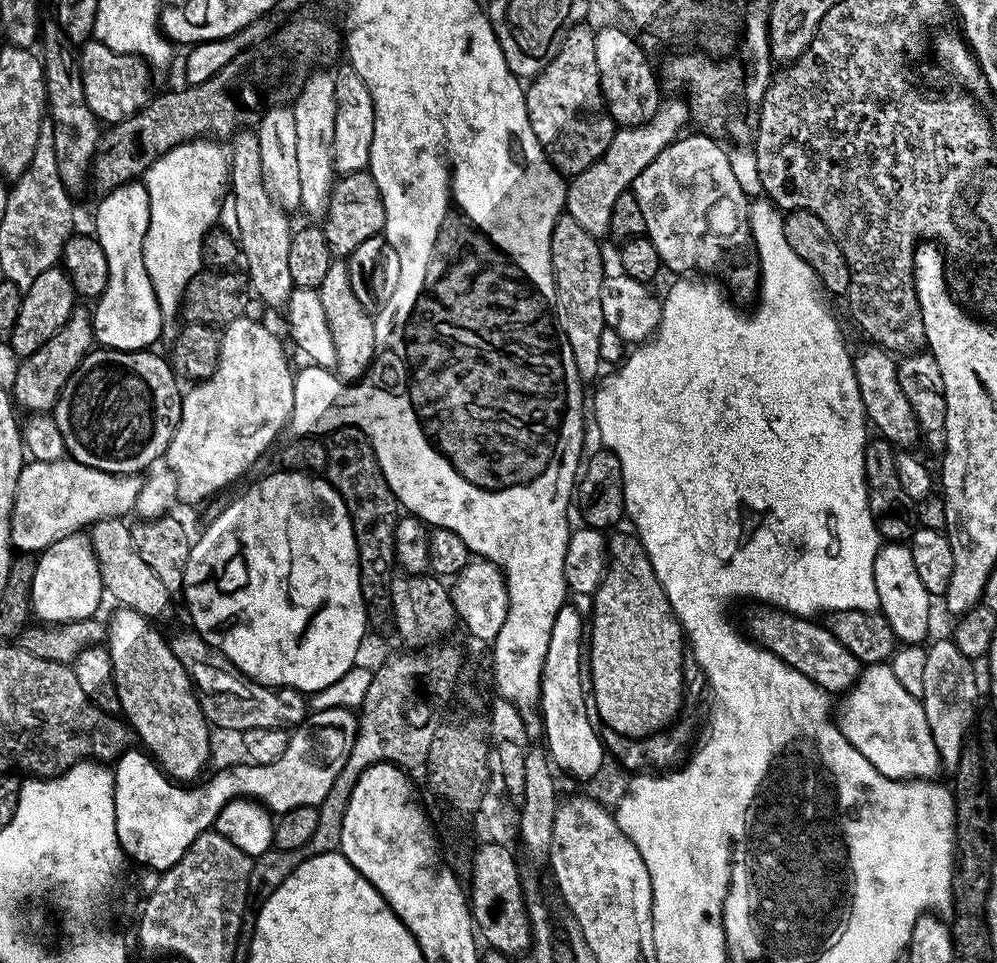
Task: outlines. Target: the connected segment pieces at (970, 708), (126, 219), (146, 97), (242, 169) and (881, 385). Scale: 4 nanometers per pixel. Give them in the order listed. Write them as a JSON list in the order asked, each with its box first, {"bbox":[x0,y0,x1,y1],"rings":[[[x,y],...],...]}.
[{"bbox":[922,638,980,770],"rings":[[[951,638],[936,640],[927,645],[926,671],[924,673],[924,694],[922,703],[926,722],[930,722],[930,730],[934,734],[934,746],[938,746],[940,767],[954,770],[958,766],[958,758],[962,754],[968,727],[973,727],[978,716],[976,699],[980,696],[980,688],[976,685],[976,672],[973,661],[958,650]]]},{"bbox":[92,180,166,352],"rings":[[[135,180],[126,182],[120,187],[105,193],[94,214],[93,235],[106,257],[107,282],[106,290],[95,301],[92,313],[93,341],[99,346],[110,349],[120,349],[123,352],[145,351],[162,334],[162,328],[166,324],[166,318],[161,314],[158,306],[157,295],[154,294],[154,286],[150,276],[146,273],[144,258],[144,244],[146,230],[150,222],[150,198],[143,181]]]},{"bbox":[78,40,152,126],"rings":[[[91,40],[81,45],[78,59],[86,104],[103,125],[109,126],[126,120],[150,101],[152,70],[143,57],[132,53],[116,52],[100,41]]]},{"bbox":[230,130,294,309],"rings":[[[241,130],[231,137],[230,167],[230,204],[232,216],[236,219],[235,235],[238,237],[242,264],[248,267],[246,279],[251,291],[264,304],[283,309],[293,290],[290,278],[290,238],[294,224],[288,221],[289,213],[274,202],[264,184],[260,140],[252,130]]]},{"bbox":[853,345,921,448],"rings":[[[867,345],[868,348],[856,352],[853,357],[855,380],[858,382],[859,396],[862,398],[867,421],[879,432],[883,439],[890,441],[895,447],[912,448],[919,443],[921,430],[914,410],[902,391],[897,380],[897,361],[895,357],[879,345]]]}]

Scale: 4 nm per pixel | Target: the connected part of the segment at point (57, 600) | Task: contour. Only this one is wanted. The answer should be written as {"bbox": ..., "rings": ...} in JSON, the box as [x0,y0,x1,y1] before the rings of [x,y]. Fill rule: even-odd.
{"bbox":[31,531,105,624],"rings":[[[83,531],[74,532],[54,542],[49,548],[35,557],[36,569],[34,570],[31,615],[37,621],[49,624],[69,624],[75,620],[90,620],[97,615],[100,608],[100,599],[105,599],[102,574],[98,570],[98,558],[92,549],[91,539]]]}

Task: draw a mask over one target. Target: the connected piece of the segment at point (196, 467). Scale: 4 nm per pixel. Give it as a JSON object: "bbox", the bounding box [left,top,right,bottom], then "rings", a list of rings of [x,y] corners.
{"bbox":[166,314,294,505],"rings":[[[245,314],[239,316],[234,322],[223,325],[222,335],[220,338],[220,357],[218,366],[210,378],[193,383],[192,388],[183,393],[180,402],[180,421],[174,430],[174,438],[170,438],[170,446],[166,453],[166,467],[169,472],[176,475],[176,499],[182,505],[198,504],[207,496],[212,496],[215,492],[232,484],[275,440],[280,431],[285,431],[288,420],[292,417],[292,407],[294,406],[294,368],[288,365],[288,356],[284,353],[284,348],[280,345],[280,340],[264,324],[259,324],[256,320],[251,320],[251,315]]]}

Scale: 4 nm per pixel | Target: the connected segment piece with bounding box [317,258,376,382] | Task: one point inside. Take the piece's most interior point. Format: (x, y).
(352, 328)

